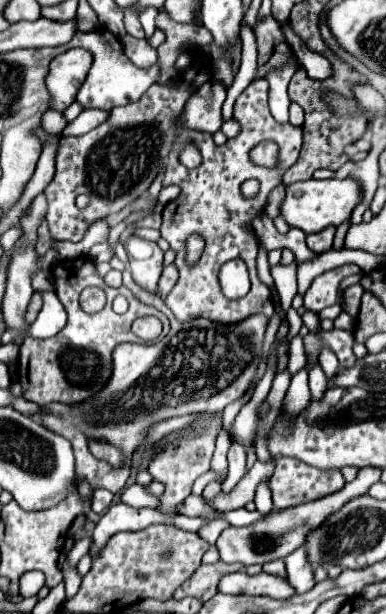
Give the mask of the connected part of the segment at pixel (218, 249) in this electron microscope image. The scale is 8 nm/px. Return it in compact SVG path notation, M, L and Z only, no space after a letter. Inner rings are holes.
M255 80L241 92L241 96L235 102L235 120L241 124L241 132L239 136L227 140L223 146L215 146L211 134L207 132L195 132L195 130L183 128L181 116L177 118L177 135L169 154L163 184L177 184L181 188L181 196L175 200L175 204L169 202L163 208L161 238L165 238L177 254L175 266L179 270L179 280L175 288L169 292L169 296L165 298L165 304L181 322L207 318L217 324L237 324L239 320L245 320L247 316L253 316L253 314L265 314L269 320L275 314L271 292L265 284L259 282L257 272L255 272L259 240L247 226L253 224L257 216L261 216L269 192L283 184L281 180L283 172L277 168L271 170L271 168L259 168L251 164L249 150L261 140L275 140L281 148L279 166L291 166L299 158L301 128L291 126L291 124L279 124L273 120L267 106L267 90L269 90L267 80ZM187 143L197 146L199 154L203 156L203 164L199 164L199 168L183 168L179 160L180 151ZM247 178L257 178L263 186L259 190L259 196L251 200L245 200L239 190L239 184ZM193 232L205 236L205 252L201 260L193 268L189 268L185 264L185 238ZM233 258L243 258L251 276L251 292L239 300L223 298L223 292L217 282L219 268L223 266L223 262L233 260Z

